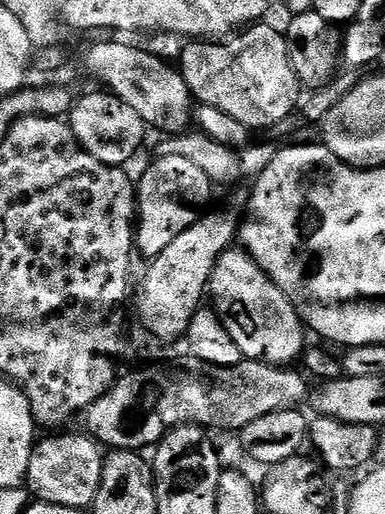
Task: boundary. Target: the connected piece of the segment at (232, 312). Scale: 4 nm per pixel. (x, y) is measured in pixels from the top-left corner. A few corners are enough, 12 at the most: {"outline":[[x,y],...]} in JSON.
{"outline":[[234,246],[211,307],[244,359],[289,366],[307,329],[273,279]]}

